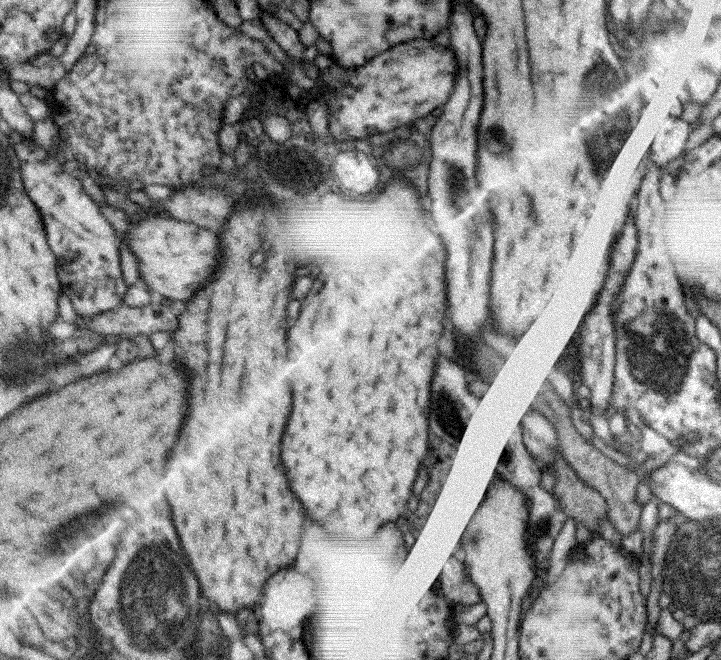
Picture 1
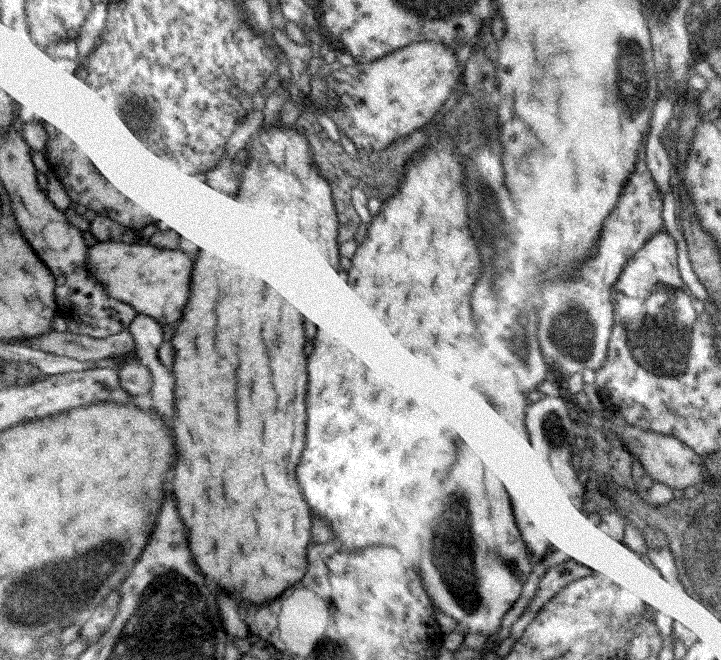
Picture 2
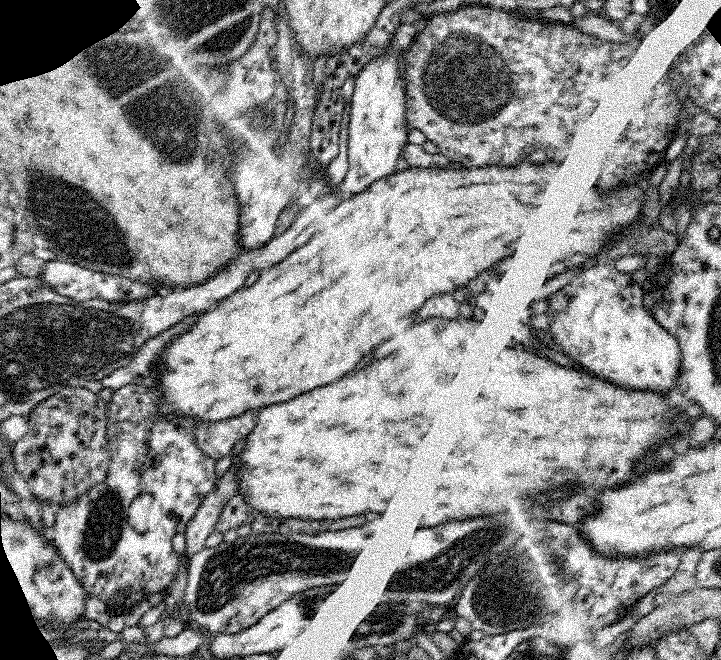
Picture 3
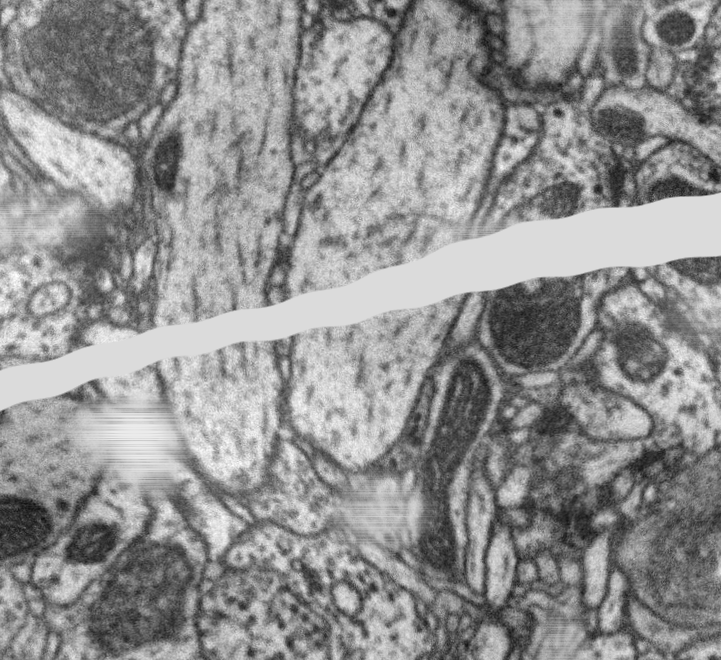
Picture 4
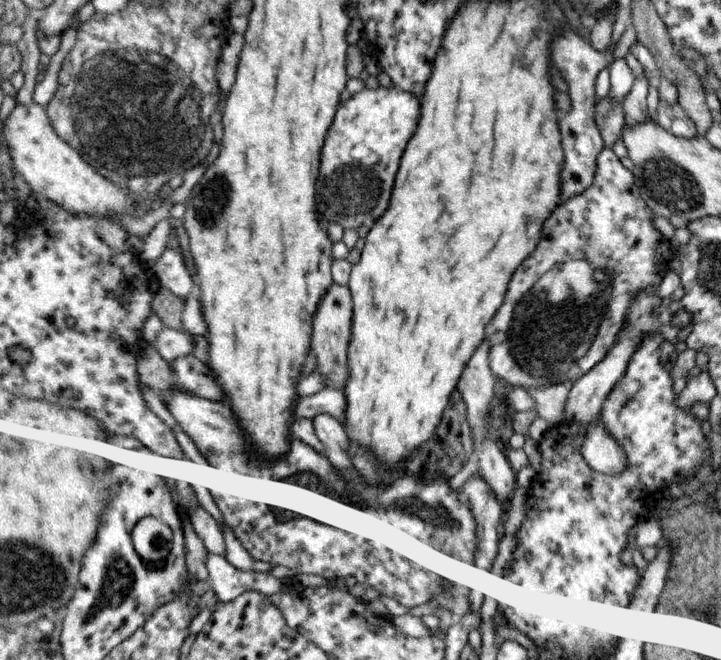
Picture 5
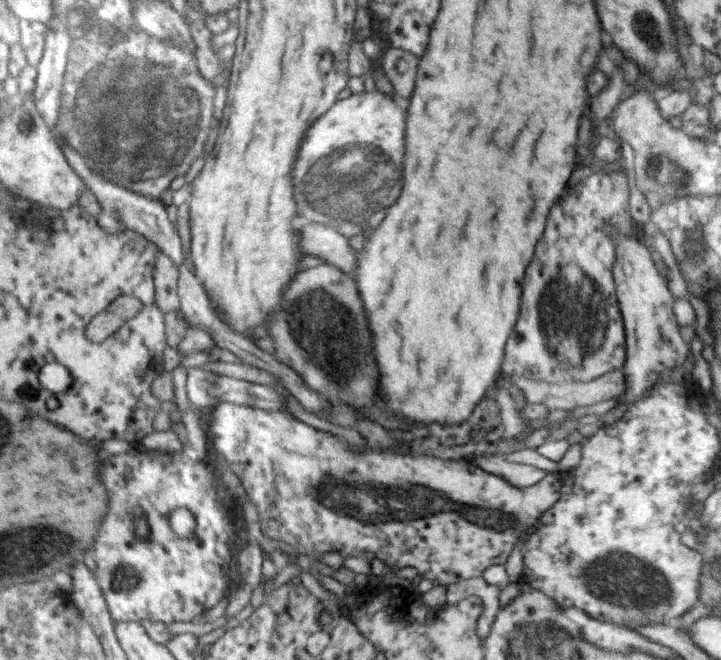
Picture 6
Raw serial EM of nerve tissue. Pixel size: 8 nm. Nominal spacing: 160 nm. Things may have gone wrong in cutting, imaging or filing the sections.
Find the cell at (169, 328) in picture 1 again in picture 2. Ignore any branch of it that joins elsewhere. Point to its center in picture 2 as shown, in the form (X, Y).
(84, 348)

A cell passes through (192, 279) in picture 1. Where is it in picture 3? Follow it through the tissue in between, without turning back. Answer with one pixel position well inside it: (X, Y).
(377, 128)

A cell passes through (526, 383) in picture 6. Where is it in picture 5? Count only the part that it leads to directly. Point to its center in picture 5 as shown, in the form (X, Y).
(552, 401)

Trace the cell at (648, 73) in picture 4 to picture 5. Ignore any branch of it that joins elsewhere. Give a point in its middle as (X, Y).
(650, 31)

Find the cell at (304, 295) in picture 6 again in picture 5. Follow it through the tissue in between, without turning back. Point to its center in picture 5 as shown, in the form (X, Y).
(332, 335)

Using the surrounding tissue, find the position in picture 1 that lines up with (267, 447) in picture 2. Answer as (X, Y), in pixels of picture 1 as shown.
(263, 414)

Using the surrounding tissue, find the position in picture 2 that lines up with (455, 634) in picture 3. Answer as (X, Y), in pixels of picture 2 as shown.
(592, 391)

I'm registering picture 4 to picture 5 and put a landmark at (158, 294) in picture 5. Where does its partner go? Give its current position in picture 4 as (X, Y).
(132, 250)

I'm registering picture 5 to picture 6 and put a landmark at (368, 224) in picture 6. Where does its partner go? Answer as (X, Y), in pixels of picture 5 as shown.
(372, 236)

